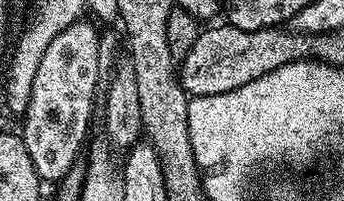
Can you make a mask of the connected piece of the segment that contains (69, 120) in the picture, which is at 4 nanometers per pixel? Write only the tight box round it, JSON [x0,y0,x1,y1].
[20,21,99,183]

